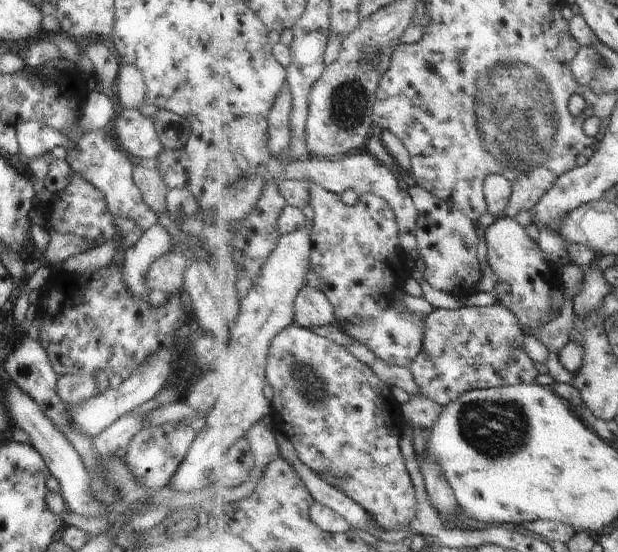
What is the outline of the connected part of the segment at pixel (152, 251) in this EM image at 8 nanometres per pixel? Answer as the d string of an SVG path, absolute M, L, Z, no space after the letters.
M158 223L144 230L139 239L125 249L122 281L133 296L142 299L147 297L149 293L145 284L147 269L157 257L172 249L171 237Z

